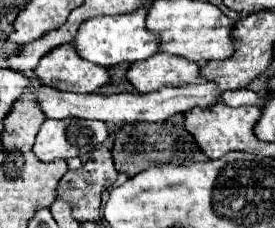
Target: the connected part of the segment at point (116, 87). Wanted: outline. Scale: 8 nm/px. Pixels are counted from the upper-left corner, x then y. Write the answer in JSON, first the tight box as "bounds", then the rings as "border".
{"bounds":[98,65,134,95],"border":[[[116,65],[110,69],[110,81],[98,91],[100,95],[112,95],[112,93],[134,93],[134,87],[124,77],[124,65]]]}

